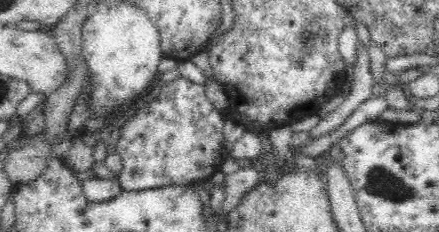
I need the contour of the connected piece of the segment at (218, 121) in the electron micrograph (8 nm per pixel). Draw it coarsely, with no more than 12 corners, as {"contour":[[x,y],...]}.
{"contour":[[178,78],[120,126],[123,190],[219,172],[224,115]]}

